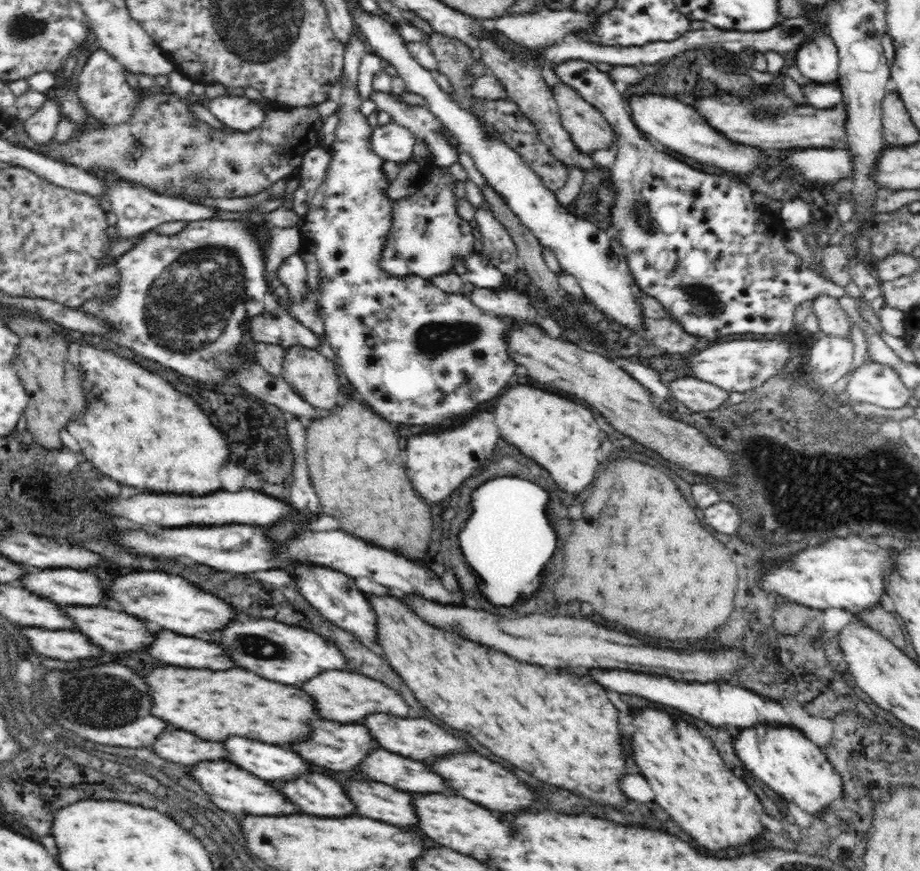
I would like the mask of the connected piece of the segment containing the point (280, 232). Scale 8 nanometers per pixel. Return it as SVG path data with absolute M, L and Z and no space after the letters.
M272 227L269 253L266 255L265 275L273 279L274 273L285 258L300 251L302 235L296 227Z

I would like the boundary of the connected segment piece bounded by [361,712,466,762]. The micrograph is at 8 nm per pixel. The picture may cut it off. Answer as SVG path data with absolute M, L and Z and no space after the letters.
M384 712L370 713L361 722L369 730L371 738L387 751L408 757L414 760L436 760L442 754L450 752L462 752L466 750L466 742L460 738L454 738L452 734L444 732L440 726L432 724L430 720L418 717L398 717Z

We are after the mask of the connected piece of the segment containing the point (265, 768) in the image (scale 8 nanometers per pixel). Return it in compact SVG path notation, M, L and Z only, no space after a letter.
M230 736L224 740L224 748L230 762L252 774L258 774L262 780L288 782L310 770L310 764L304 762L296 752L274 744L260 744L258 740Z

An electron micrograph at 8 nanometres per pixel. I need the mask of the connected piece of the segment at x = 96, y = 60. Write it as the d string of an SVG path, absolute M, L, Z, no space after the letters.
M98 48L87 58L79 73L77 95L84 110L105 126L118 126L130 120L138 92L126 81L127 70L104 49Z

